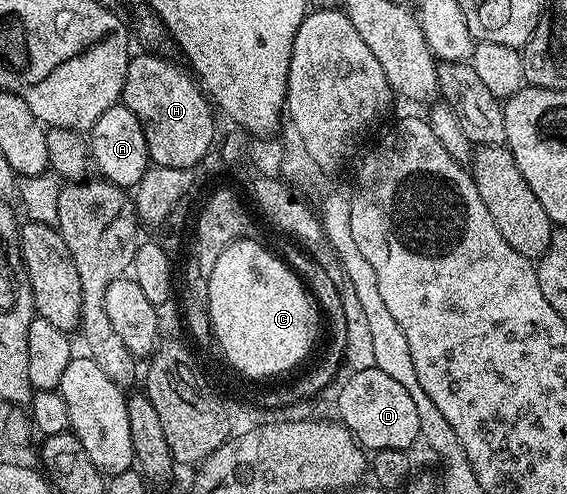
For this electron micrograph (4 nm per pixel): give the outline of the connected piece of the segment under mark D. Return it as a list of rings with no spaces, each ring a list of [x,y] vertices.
[[[370,368],[351,372],[339,388],[338,419],[355,435],[355,440],[372,453],[390,448],[410,449],[414,440],[420,439],[417,409],[409,390],[405,390],[385,370]]]

